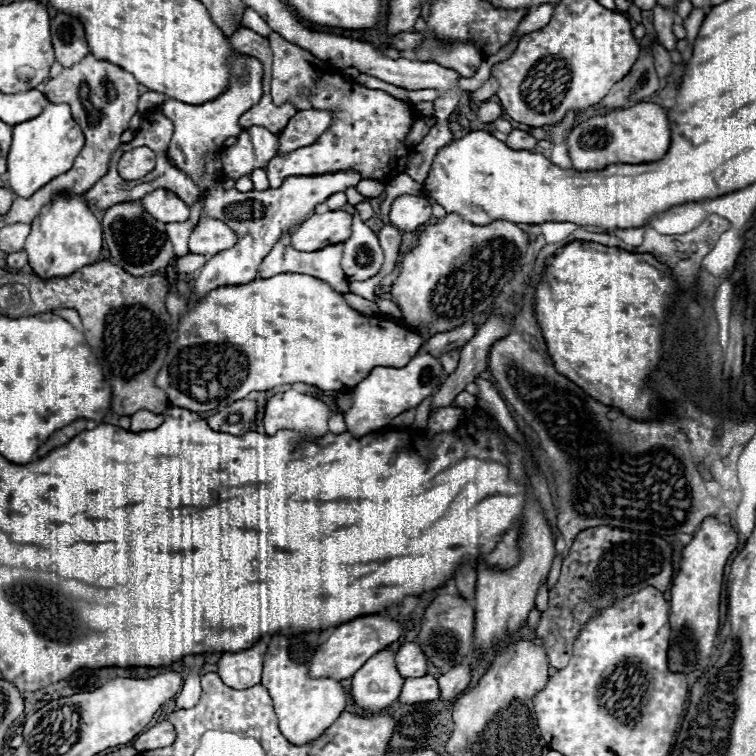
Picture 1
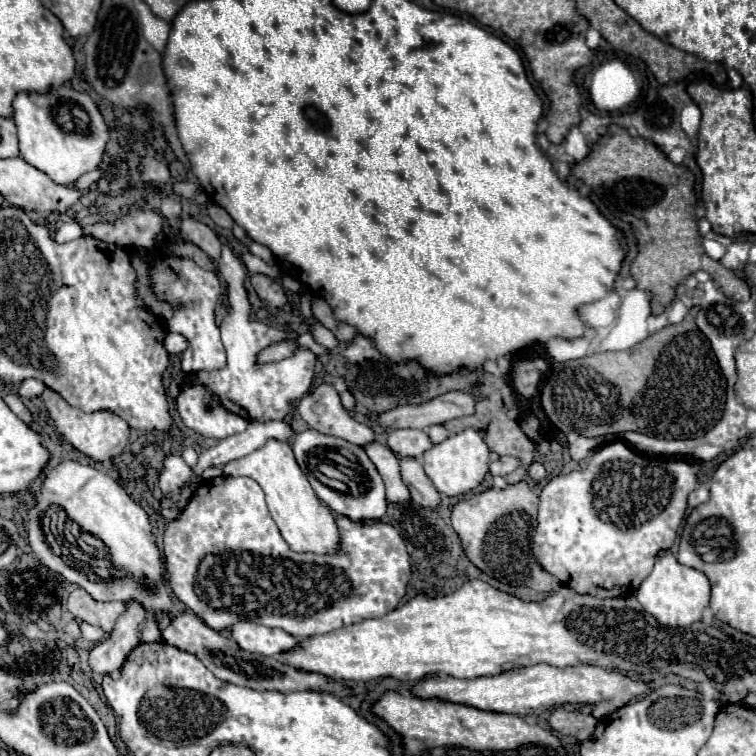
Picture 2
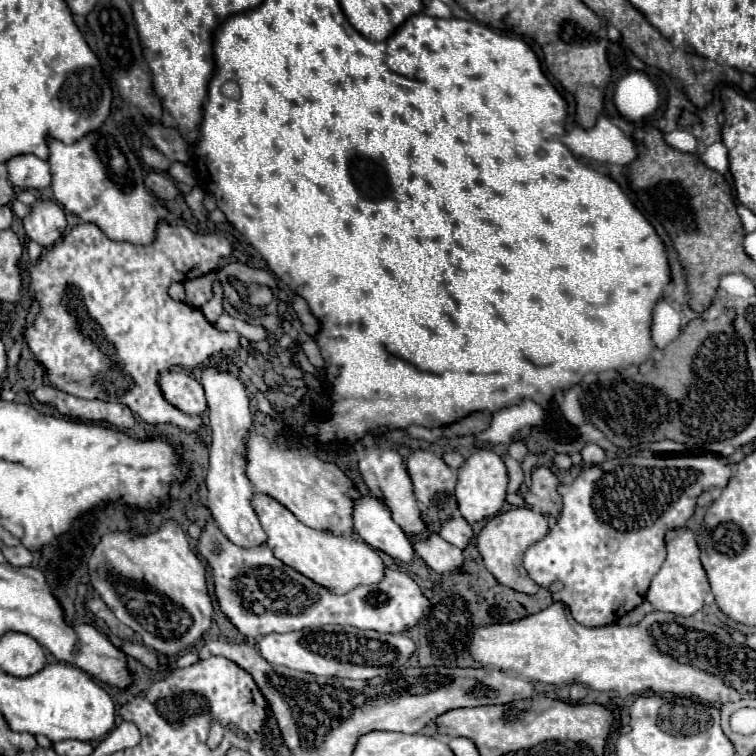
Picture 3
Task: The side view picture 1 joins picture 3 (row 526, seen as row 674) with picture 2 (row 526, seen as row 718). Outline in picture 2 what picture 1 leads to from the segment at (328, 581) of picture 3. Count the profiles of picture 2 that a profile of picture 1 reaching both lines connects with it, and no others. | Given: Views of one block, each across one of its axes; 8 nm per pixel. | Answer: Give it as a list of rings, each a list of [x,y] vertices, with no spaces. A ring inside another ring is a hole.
[[[270,440],[266,446],[254,450],[254,454],[248,454],[246,458],[238,458],[234,462],[228,462],[224,468],[226,476],[248,476],[256,480],[268,502],[268,510],[274,518],[274,522],[280,528],[282,538],[288,542],[288,546],[294,552],[314,552],[314,554],[334,554],[340,544],[340,534],[334,522],[334,514],[328,506],[324,506],[318,496],[314,494],[310,482],[302,474],[292,446],[288,442]]]

